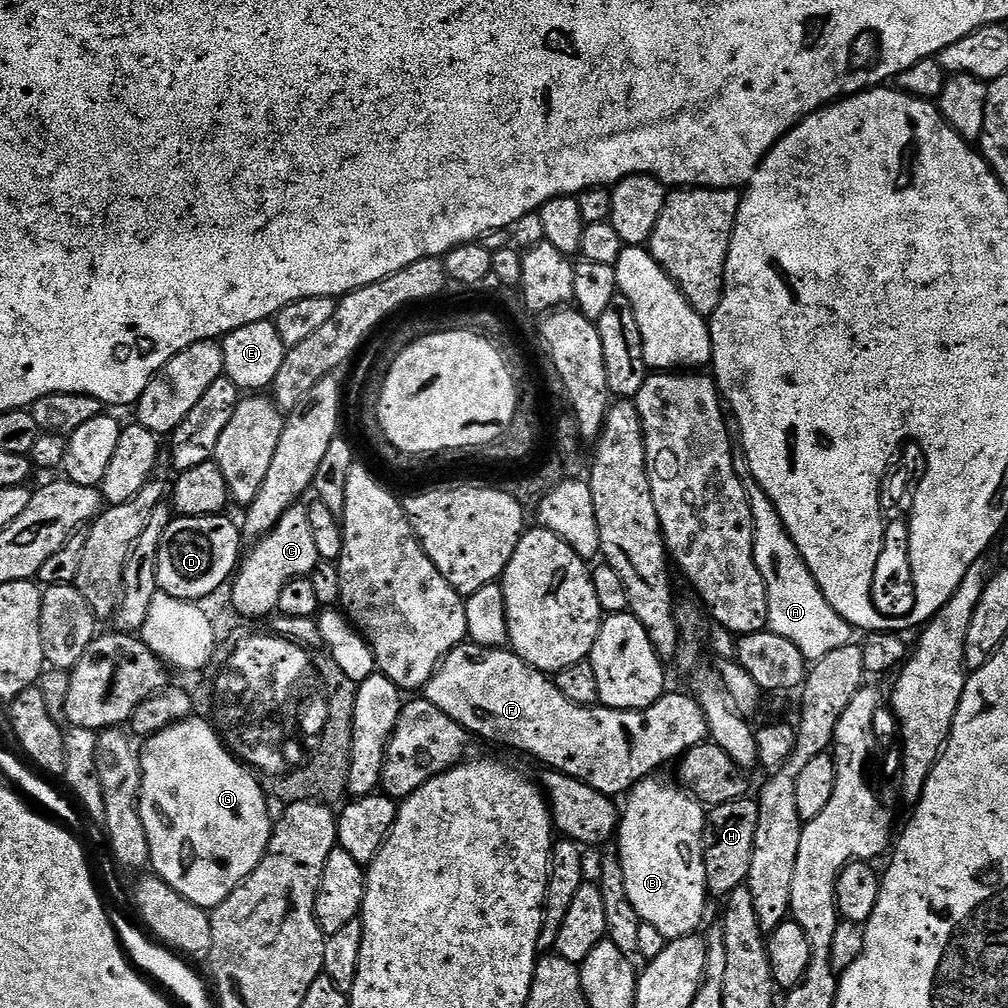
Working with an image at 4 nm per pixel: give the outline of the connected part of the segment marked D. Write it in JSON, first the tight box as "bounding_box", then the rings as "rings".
{"bounding_box":[158,514,242,602],"rings":[[[221,514],[219,516],[181,516],[174,518],[170,522],[170,526],[166,526],[166,534],[162,534],[162,542],[160,543],[160,549],[158,550],[158,589],[161,592],[170,594],[174,598],[179,600],[186,600],[189,602],[204,602],[207,596],[212,596],[220,587],[227,585],[231,581],[241,559],[242,559],[242,548],[240,552],[240,544],[242,545],[242,532],[232,520],[227,520],[227,515]]]}

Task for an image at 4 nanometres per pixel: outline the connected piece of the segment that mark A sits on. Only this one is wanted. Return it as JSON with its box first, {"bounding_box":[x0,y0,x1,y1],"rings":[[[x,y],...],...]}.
{"bounding_box":[733,454,854,662],"rings":[[[743,454],[733,455],[734,470],[748,495],[752,511],[752,529],[754,530],[754,562],[766,582],[768,599],[767,631],[782,638],[790,638],[798,650],[802,650],[805,661],[814,662],[838,646],[853,643],[854,629],[826,602],[822,590],[816,585],[814,574],[806,566],[799,550],[794,546],[778,510],[770,502],[768,495],[758,486],[754,474]]]}

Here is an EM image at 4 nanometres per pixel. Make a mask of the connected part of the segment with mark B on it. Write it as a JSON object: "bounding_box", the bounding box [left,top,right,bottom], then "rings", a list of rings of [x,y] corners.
{"bounding_box":[618,779,710,941],"rings":[[[654,779],[639,780],[623,801],[618,816],[618,855],[628,901],[643,923],[654,926],[670,941],[697,931],[704,903],[710,900],[704,865],[706,809],[695,796]]]}

